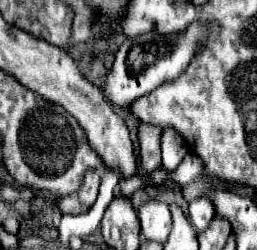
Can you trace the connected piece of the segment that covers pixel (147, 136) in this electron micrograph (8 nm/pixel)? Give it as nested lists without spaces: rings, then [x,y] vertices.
[[[149,124],[139,126],[140,168],[148,172],[152,172],[162,164],[159,136],[161,136],[159,126],[149,126]]]

